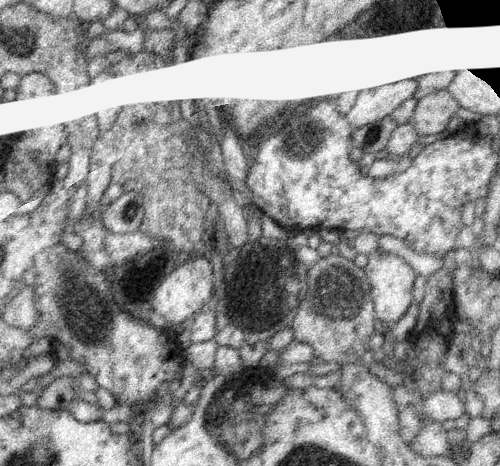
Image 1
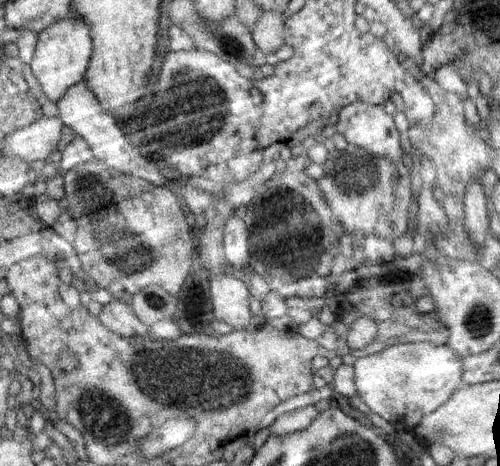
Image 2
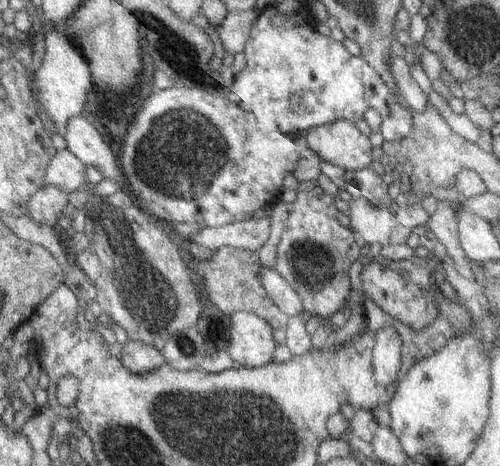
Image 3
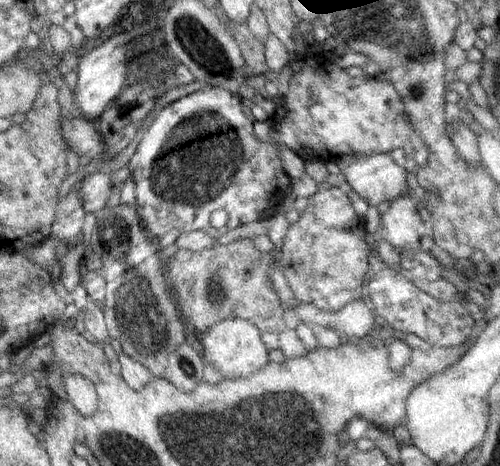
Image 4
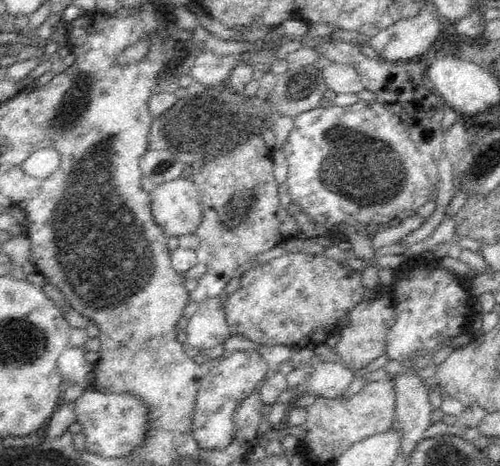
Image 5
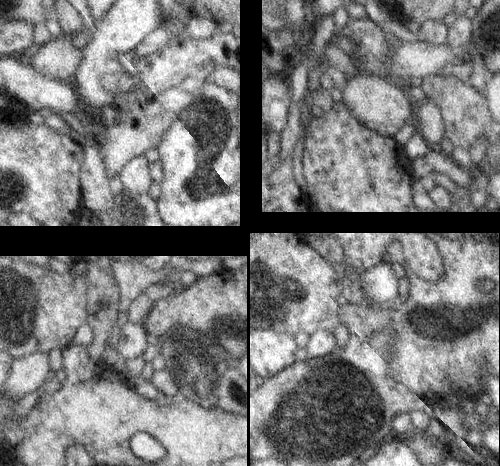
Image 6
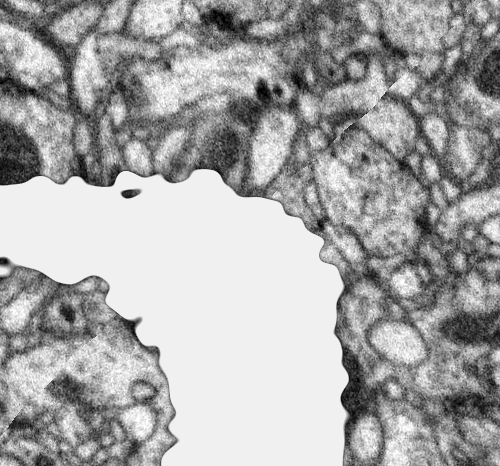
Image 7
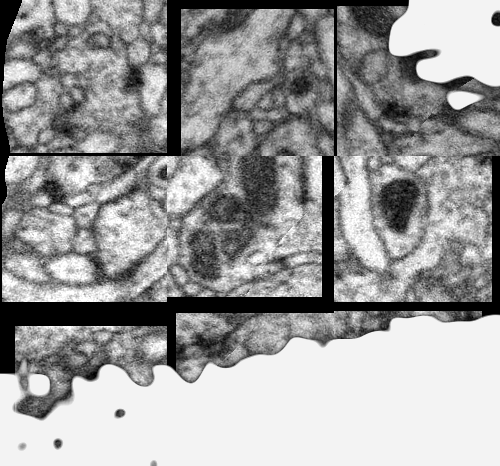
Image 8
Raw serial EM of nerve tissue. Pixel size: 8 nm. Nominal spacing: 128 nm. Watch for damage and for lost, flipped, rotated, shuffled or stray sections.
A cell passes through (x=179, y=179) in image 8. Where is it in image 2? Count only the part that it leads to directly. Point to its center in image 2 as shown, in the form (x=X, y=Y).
(x=229, y=295)

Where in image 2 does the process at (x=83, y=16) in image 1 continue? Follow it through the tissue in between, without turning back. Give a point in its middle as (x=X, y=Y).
(x=10, y=177)

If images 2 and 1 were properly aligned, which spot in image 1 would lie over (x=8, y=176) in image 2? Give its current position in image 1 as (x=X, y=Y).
(x=107, y=13)

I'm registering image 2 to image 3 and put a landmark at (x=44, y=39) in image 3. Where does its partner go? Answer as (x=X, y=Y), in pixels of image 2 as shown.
(x=64, y=2)

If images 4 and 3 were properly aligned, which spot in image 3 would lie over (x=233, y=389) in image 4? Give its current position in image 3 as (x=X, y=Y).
(x=233, y=380)

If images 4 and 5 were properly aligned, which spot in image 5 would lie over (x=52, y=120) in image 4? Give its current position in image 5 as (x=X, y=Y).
(x=413, y=16)

